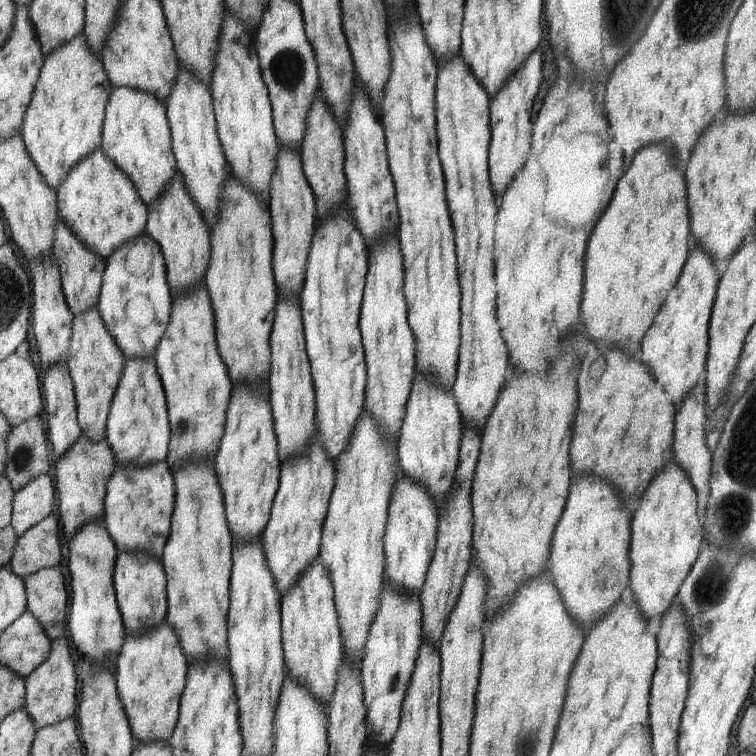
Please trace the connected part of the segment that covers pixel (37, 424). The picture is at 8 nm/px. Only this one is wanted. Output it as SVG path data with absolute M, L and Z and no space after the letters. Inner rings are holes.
M32 418L12 429L8 438L8 462L5 476L19 492L31 481L51 472L51 450L45 436L45 424Z

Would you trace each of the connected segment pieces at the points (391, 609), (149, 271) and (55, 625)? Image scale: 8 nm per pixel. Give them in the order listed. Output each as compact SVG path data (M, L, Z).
M385 575L385 583L382 587L381 602L378 603L378 613L374 618L370 630L365 652L361 662L362 677L364 678L365 706L368 708L368 733L373 744L385 744L387 750L393 742L401 726L403 718L405 697L408 696L409 687L412 684L413 673L420 657L421 647L425 643L424 636L424 607L423 602L417 595L405 591L403 587L397 587L391 583Z
M149 234L142 235L125 243L107 260L104 284L100 294L99 309L105 326L116 338L127 359L153 359L161 339L165 336L171 317L175 298L168 283L168 266L161 245Z
M59 566L41 569L25 580L28 610L44 626L53 641L65 636L69 610L69 592Z

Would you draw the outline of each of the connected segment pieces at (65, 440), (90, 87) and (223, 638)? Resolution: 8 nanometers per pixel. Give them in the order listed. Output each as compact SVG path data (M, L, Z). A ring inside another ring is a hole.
M67 363L43 371L43 376L49 440L53 443L53 452L59 458L84 435L78 418L76 388Z
M84 34L46 56L32 104L29 105L25 115L21 134L24 136L28 153L44 176L44 180L56 191L65 182L73 167L97 149L101 149L104 141L106 109L112 97L113 87L104 63L88 46L88 39Z
M213 461L184 463L183 469L173 473L176 482L176 509L172 530L164 550L163 564L168 578L168 622L175 627L180 645L191 665L202 659L225 659L230 655L228 643L228 614L230 611L230 586L232 582L232 554L234 538L228 525L224 492Z

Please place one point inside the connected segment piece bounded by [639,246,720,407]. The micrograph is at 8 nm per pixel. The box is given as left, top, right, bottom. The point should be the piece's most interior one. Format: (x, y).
(676, 349)

